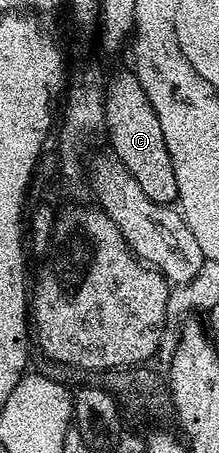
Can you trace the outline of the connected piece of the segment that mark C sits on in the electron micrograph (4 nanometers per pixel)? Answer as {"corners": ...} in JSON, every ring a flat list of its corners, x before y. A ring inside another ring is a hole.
{"corners":[[131,70,117,72,110,78,105,89,105,132,112,155,117,156,127,166,127,170,143,186,143,194,151,198,151,202,172,205,177,199,175,186,175,166,171,166,171,154,167,154,167,142,163,142,163,129,159,126,159,118,155,118,155,110,139,82,139,78]]}

